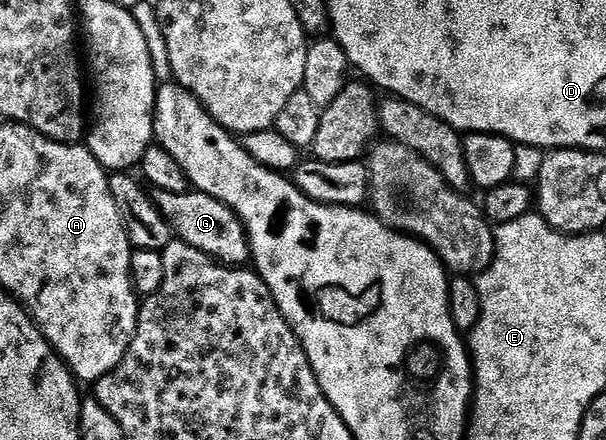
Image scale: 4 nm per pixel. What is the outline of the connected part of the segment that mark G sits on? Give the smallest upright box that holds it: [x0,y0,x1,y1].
[151,190,249,266]

